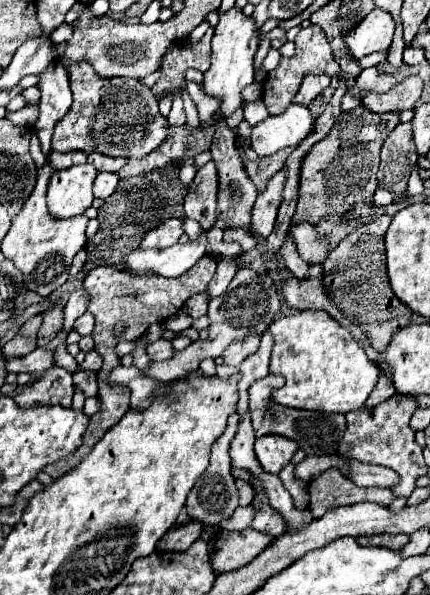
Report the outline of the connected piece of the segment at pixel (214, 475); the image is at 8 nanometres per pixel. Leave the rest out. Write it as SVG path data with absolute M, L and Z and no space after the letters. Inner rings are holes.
M233 412L227 428L223 432L223 436L213 444L211 450L211 460L207 470L203 472L203 476L195 482L189 498L187 498L187 512L191 516L191 520L199 520L205 526L217 526L221 520L231 518L231 514L235 512L235 508L239 506L239 494L237 494L237 486L235 486L235 478L231 474L231 458L229 458L229 444L237 432L237 424L239 424L239 414Z

